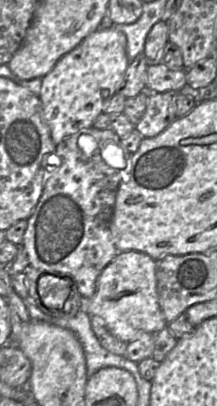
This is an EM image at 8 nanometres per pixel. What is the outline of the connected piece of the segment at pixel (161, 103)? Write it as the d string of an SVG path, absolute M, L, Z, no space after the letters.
M177 92L149 93L147 107L143 117L135 125L135 129L144 137L157 136L175 119Z

